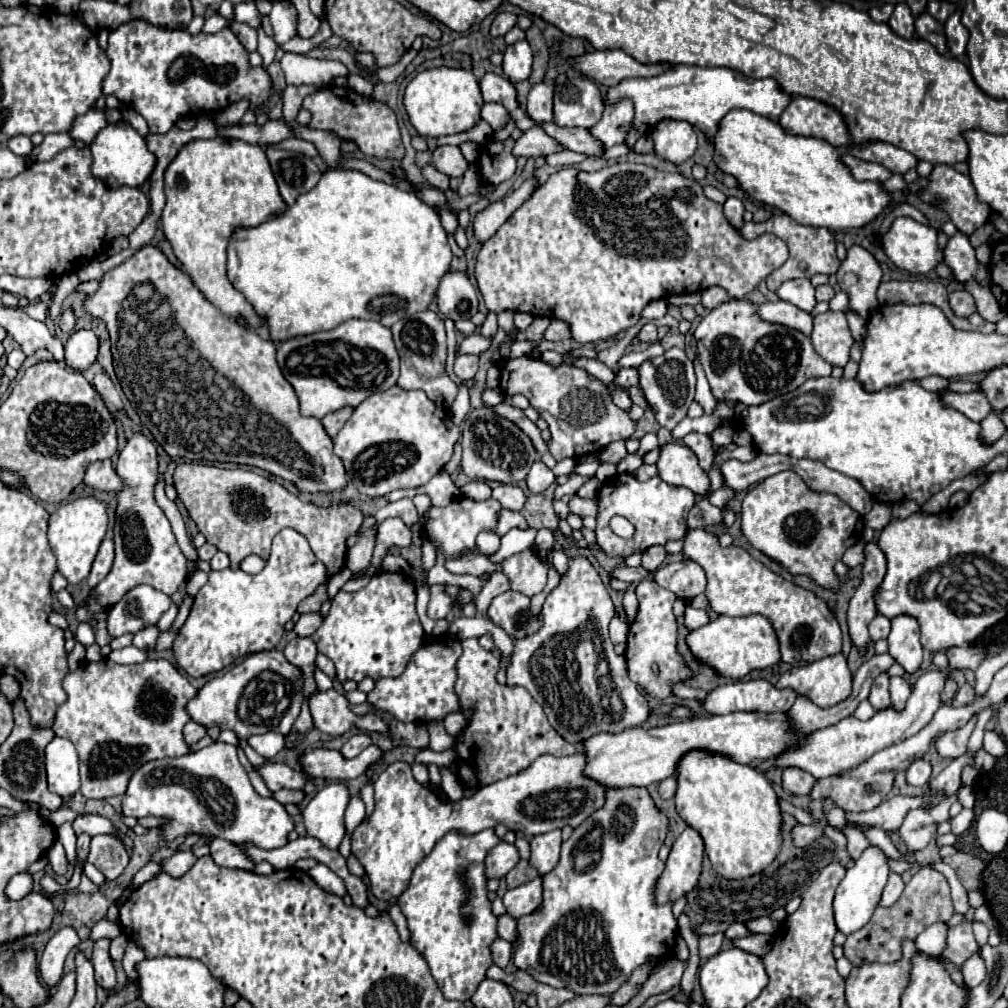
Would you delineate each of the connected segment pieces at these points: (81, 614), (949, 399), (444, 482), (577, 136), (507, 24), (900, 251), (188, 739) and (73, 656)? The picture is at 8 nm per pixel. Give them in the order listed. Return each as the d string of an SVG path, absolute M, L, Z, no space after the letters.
M136 434L128 440L126 448L118 456L116 474L126 482L126 488L118 494L118 508L116 508L116 526L114 526L114 544L116 544L116 560L110 570L110 574L92 590L102 606L98 614L88 612L86 604L76 606L76 620L88 622L90 618L96 620L96 644L104 646L112 638L106 630L106 616L110 606L120 602L120 598L132 590L138 584L148 584L156 590L162 590L164 594L172 596L186 580L188 580L188 562L182 554L182 550L176 544L174 532L170 528L170 522L162 508L154 500L154 484L158 478L158 454L156 446L144 438L142 434Z
M944 392L942 394L944 404L956 408L964 416L968 416L974 422L982 422L990 414L990 404L982 392L968 392L968 394L954 394Z
M440 472L428 484L424 484L420 488L414 488L412 492L406 492L406 496L410 496L410 498L414 498L416 494L430 496L434 506L446 506L448 502L452 502L460 494L460 490L454 486L454 482L452 482L448 472Z
M554 122L542 124L542 128L548 136L558 140L566 148L570 148L572 152L580 152L580 154L588 154L588 156L602 156L604 154L604 144L596 142L596 138L592 138L588 128L568 128L568 126L562 128L562 126L556 126Z
M500 12L494 22L492 22L492 36L504 36L508 30L512 30L516 26L516 14L510 14L510 12Z
M908 216L896 218L888 234L880 238L880 244L898 268L912 274L926 274L944 258L938 246L938 230Z
M188 722L184 726L182 734L184 734L184 742L190 746L190 744L196 744L200 738L206 736L206 728L200 726L200 724L196 724L196 722Z
M76 642L74 650L68 654L68 668L70 668L70 670L76 670L76 668L84 662L84 654L86 654L86 648Z

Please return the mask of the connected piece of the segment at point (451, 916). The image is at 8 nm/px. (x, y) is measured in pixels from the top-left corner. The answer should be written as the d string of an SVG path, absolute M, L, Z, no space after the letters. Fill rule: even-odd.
M492 828L482 830L478 834L462 834L462 832L448 832L414 870L408 888L398 896L398 906L408 920L408 928L412 932L410 944L428 960L430 972L438 982L444 998L448 1000L470 1000L476 992L476 986L486 978L486 970L492 964L490 944L498 938L496 936L496 916L492 914L492 906L486 892L486 876L484 876L484 858L490 848L494 848L500 838L494 834Z

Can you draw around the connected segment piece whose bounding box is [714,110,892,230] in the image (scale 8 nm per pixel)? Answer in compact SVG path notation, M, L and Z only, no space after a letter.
M732 110L720 122L714 140L716 164L732 174L752 198L780 208L802 226L814 228L862 228L876 220L892 204L892 192L882 182L858 182L840 162L842 154L818 138L786 132L780 124L748 110Z

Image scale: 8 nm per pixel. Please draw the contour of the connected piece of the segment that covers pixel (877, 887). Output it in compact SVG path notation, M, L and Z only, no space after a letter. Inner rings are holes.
M870 846L854 864L854 868L850 868L844 876L844 880L840 882L838 890L836 890L836 896L834 896L834 922L836 922L836 928L850 936L854 934L856 930L860 930L862 926L866 926L874 914L874 908L878 906L880 902L880 896L882 896L882 890L886 886L886 880L888 880L888 862L886 862L886 854L878 848L878 846Z

